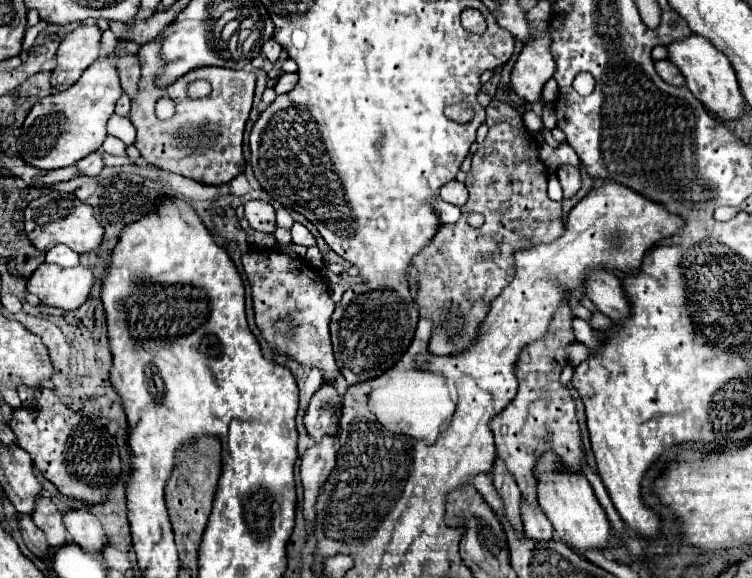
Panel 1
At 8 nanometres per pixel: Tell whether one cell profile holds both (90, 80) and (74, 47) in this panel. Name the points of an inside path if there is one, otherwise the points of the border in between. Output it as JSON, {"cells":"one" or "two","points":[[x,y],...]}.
{"cells":"two","points":[[54,92],[60,93],[72,87],[81,78],[85,69],[88,69],[95,61],[98,61],[100,57]]}

